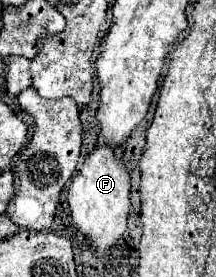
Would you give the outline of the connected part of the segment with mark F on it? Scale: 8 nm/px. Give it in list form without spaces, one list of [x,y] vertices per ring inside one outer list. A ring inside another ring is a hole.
[[[96,146],[86,158],[80,174],[74,176],[68,188],[68,204],[74,226],[90,240],[96,256],[104,256],[126,230],[126,218],[130,210],[130,174],[122,160],[116,158],[112,148]]]

